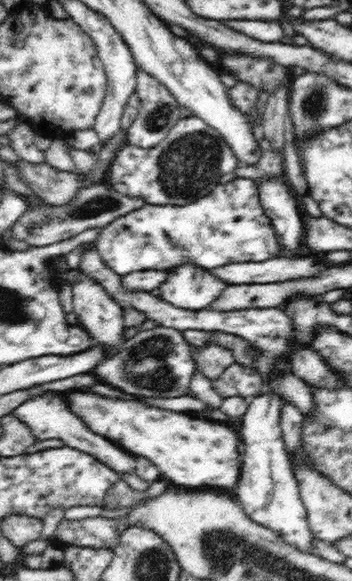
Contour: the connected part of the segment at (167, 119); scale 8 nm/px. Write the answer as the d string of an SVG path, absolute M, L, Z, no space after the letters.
M139 67L138 73L136 73L136 83L135 93L141 101L141 109L138 117L132 121L132 125L125 132L127 143L150 149L150 147L156 147L168 135L168 131L180 119L180 115L184 115L184 110L180 111L183 107L176 101L168 88L164 87L158 79L139 69Z

